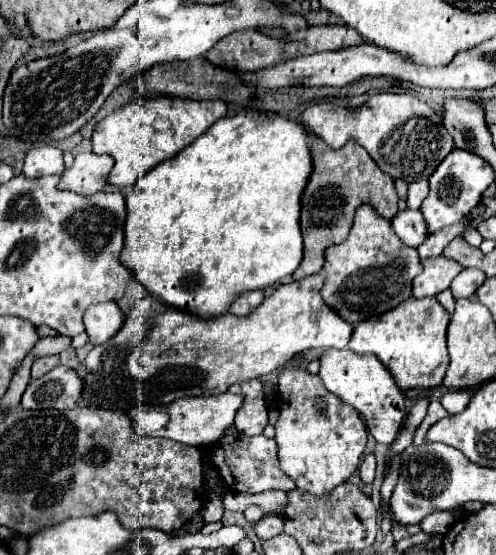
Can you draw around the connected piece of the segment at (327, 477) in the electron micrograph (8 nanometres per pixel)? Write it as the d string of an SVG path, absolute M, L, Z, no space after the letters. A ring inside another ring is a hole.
M286 366L278 378L280 418L276 422L276 444L280 468L298 488L324 496L334 486L346 482L362 460L366 448L366 426L360 414L338 396L328 392L320 376L312 376L304 366Z

